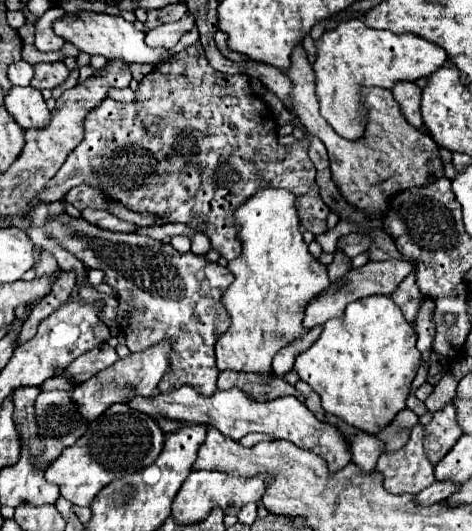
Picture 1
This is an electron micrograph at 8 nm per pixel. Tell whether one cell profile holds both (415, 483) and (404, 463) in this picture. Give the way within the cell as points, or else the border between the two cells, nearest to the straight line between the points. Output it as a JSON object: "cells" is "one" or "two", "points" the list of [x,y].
{"cells":"one","points":[[400,478]]}

